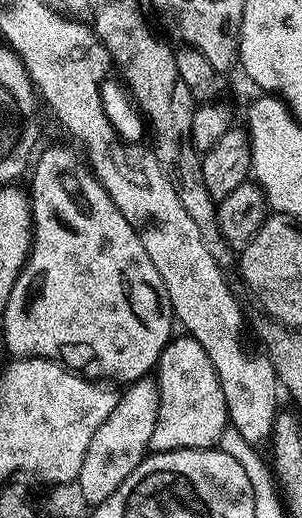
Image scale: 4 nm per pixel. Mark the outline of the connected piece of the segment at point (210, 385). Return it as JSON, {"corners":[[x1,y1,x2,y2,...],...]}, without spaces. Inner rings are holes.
{"corners":[[187,335,173,336,160,354,158,362,158,384,160,387,160,406,158,419,154,423,154,431,150,442,152,453,169,453,175,449,211,449,224,433,224,425,229,424,226,399,222,395,220,380,214,369,214,363,206,355,202,343,198,343]]}

